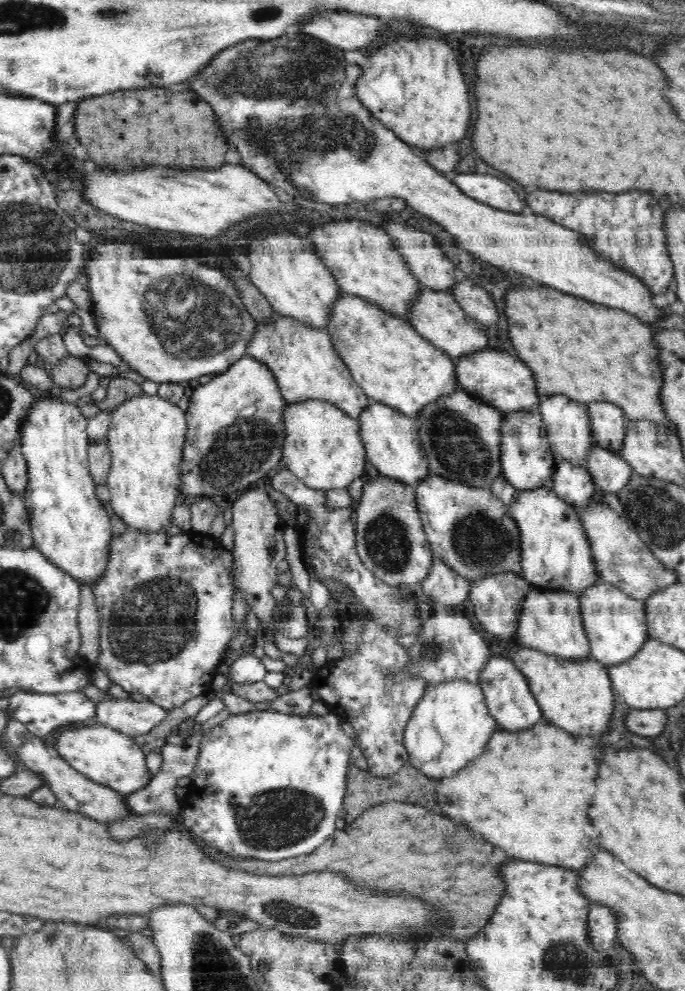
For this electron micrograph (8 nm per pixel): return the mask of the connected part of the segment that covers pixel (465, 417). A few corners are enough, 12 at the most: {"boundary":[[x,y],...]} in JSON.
{"boundary":[[460,388],[415,420],[429,472],[502,476],[503,416]]}

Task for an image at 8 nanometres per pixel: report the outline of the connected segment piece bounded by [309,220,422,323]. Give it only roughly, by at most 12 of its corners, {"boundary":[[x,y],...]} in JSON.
{"boundary":[[360,220],[314,228],[349,296],[409,322],[422,288],[393,238]]}

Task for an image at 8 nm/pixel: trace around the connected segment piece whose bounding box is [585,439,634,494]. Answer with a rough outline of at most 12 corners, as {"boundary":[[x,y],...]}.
{"boundary":[[594,439],[585,466],[593,482],[618,494],[633,475],[621,454]]}

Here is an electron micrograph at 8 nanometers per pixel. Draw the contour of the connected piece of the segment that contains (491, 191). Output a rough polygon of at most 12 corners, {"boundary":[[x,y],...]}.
{"boundary":[[468,172],[452,181],[464,194],[520,213],[525,200],[496,176]]}

